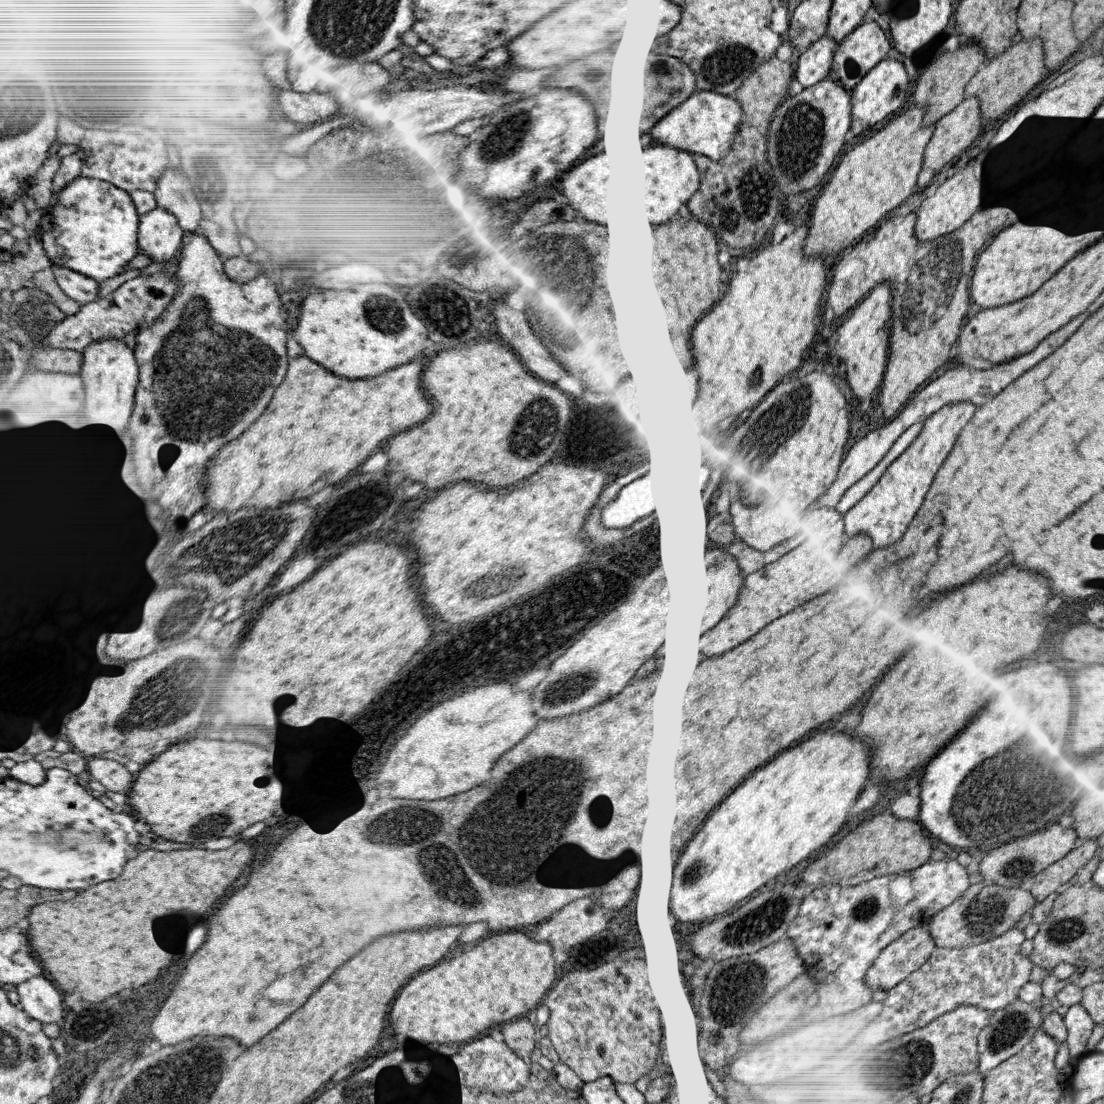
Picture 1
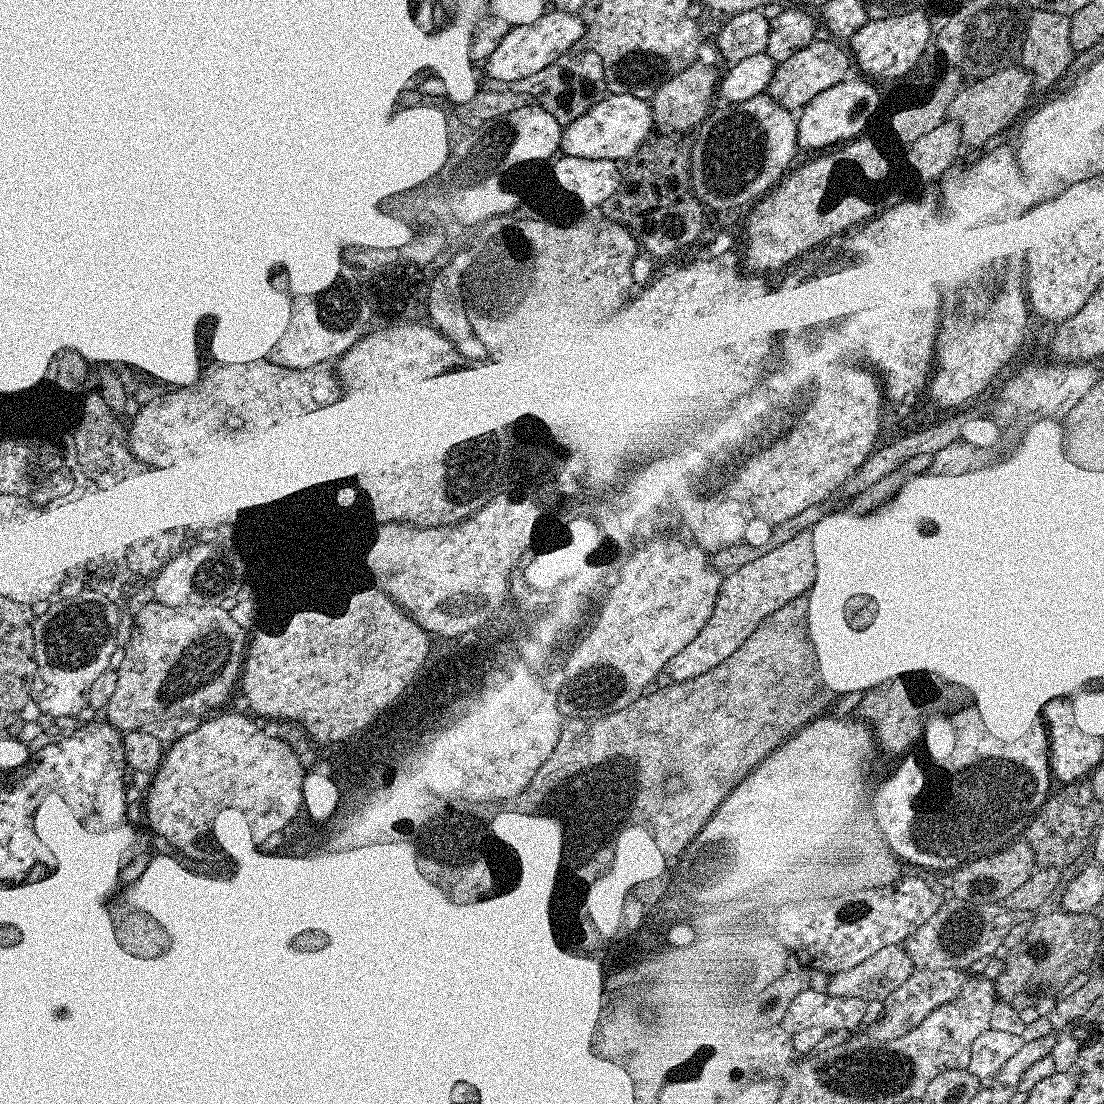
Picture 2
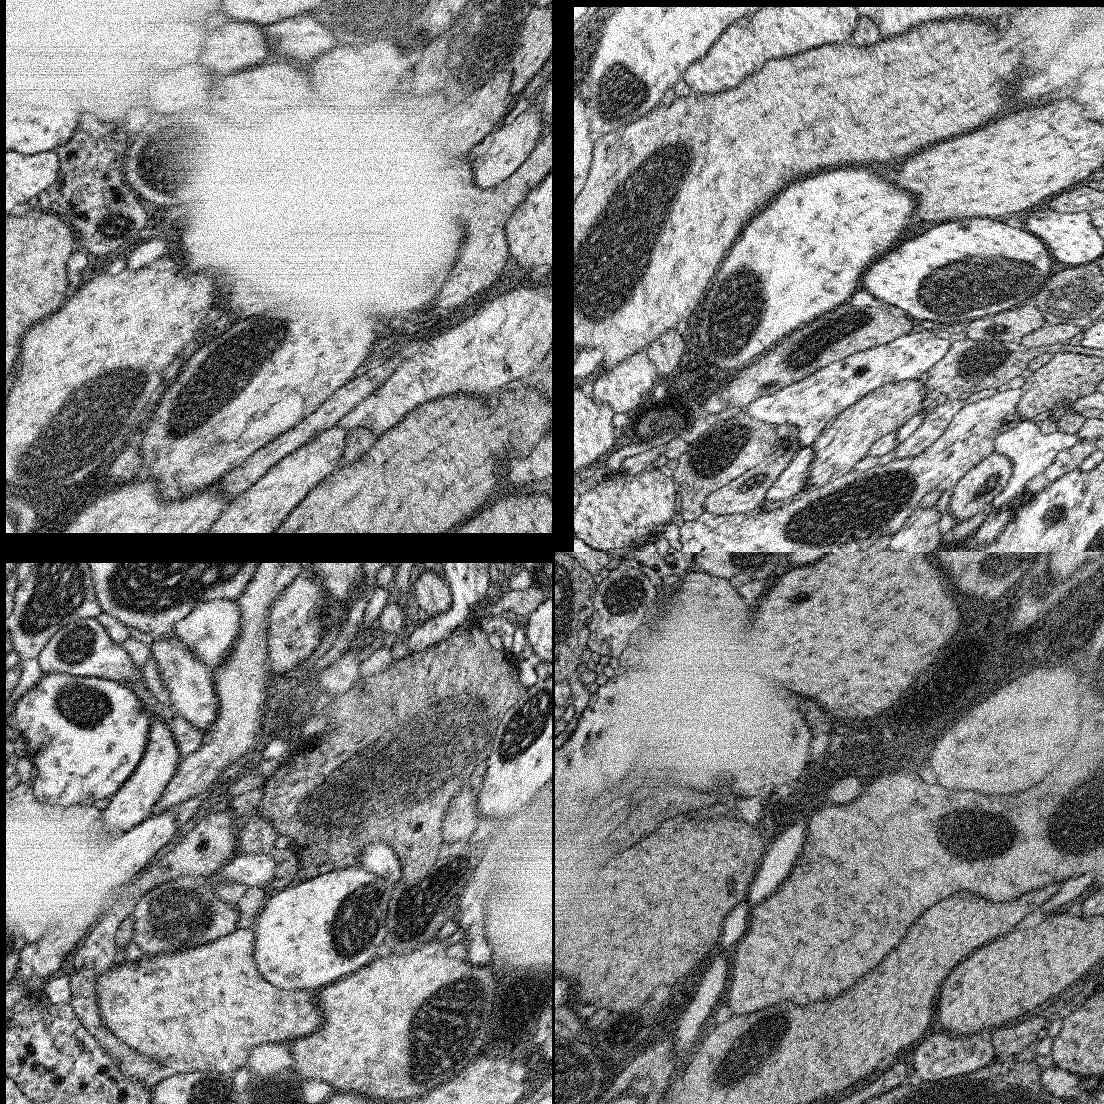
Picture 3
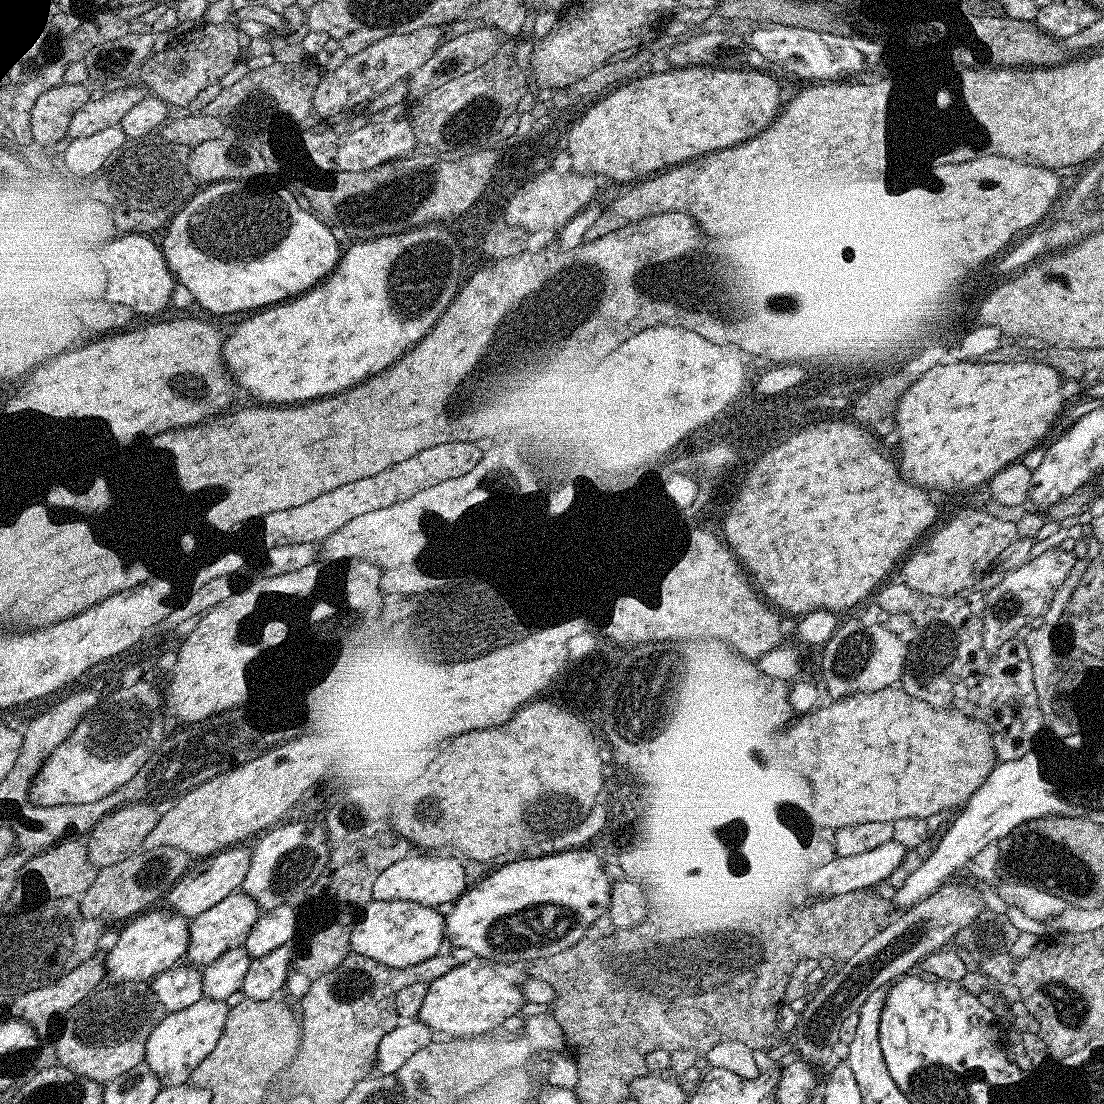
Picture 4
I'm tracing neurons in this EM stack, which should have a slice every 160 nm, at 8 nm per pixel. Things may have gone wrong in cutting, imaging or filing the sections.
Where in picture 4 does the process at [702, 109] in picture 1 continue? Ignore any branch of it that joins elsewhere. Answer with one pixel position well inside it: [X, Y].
[401, 933]

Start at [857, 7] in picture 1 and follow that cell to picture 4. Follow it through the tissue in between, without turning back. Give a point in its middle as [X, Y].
[222, 978]

